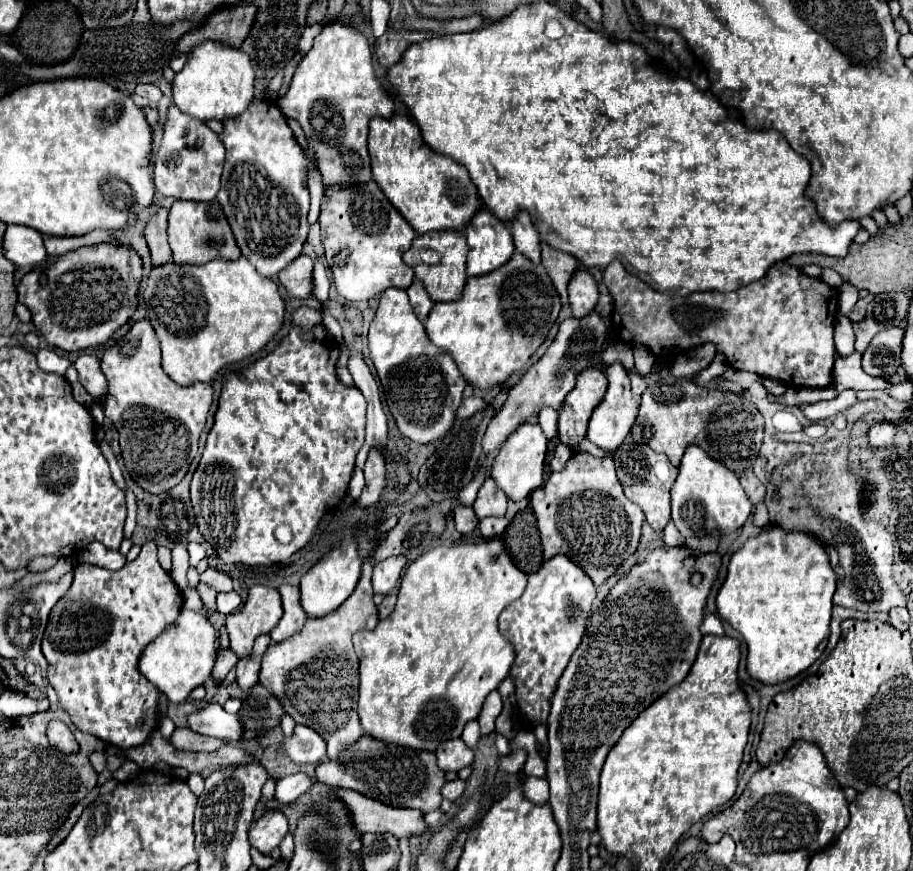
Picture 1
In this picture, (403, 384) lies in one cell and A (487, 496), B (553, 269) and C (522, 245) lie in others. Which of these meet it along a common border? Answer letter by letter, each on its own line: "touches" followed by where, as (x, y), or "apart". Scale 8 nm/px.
A: apart
B: apart
C: apart

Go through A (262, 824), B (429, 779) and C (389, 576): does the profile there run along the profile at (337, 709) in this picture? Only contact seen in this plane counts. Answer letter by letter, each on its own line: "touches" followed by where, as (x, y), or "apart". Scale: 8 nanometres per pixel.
A: apart
B: touches (345, 748)
C: touches (371, 579)

